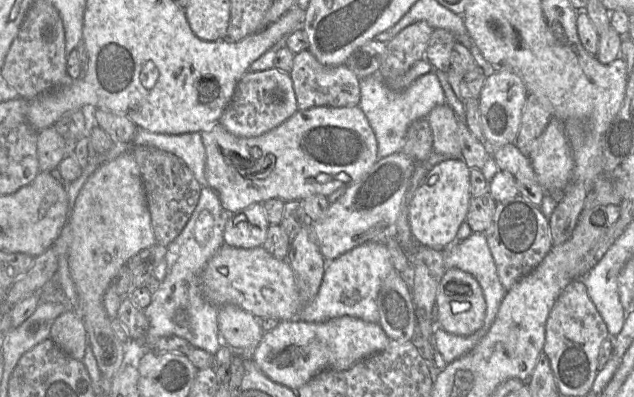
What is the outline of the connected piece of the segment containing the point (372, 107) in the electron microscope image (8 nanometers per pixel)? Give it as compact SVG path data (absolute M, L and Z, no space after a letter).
M432 71L417 78L402 92L388 88L378 74L360 80L359 107L375 133L378 158L402 151L409 125L418 118L427 117L433 108L445 103L445 95L440 81Z

